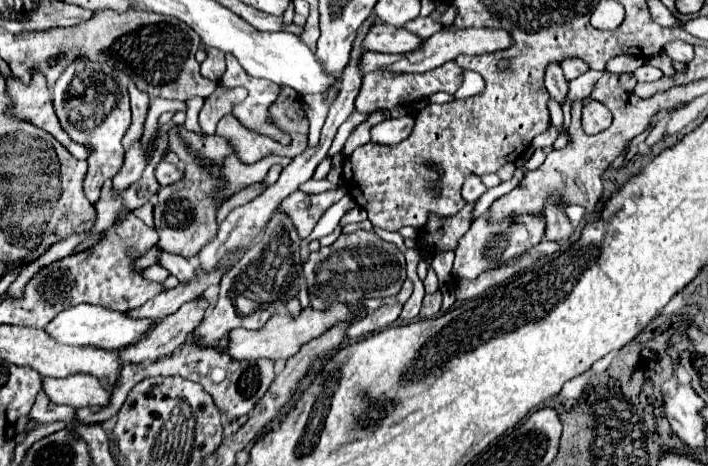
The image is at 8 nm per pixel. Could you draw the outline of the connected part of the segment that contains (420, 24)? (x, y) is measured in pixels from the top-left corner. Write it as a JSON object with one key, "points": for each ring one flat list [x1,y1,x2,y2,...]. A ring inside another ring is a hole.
{"points":[[418,16,418,18,410,20,410,22,406,22,404,28,410,30,410,32,414,32,414,34,418,34,418,36,422,36,422,38,430,38,434,32,442,30,442,24,436,22,434,18,430,18,430,16,428,18]]}

